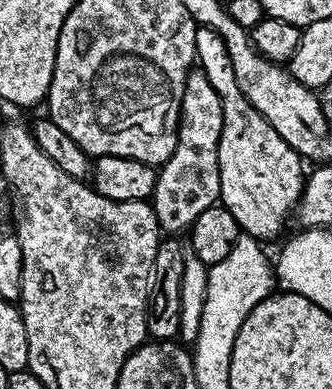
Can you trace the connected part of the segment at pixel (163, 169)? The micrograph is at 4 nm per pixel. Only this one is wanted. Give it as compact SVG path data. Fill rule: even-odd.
M199 70L189 72L186 82L184 83L184 93L182 94L182 102L180 103L180 125L176 131L176 149L174 154L167 162L159 165L156 173L156 188L152 191L150 203L154 214L158 218L161 229L168 234L180 234L183 230L191 229L192 223L198 218L198 214L202 214L202 210L213 207L220 199L220 167L218 166L218 142L222 138L222 118L224 117L224 103L221 102L220 96L214 90L214 86L210 86L210 78L206 78L206 74Z

